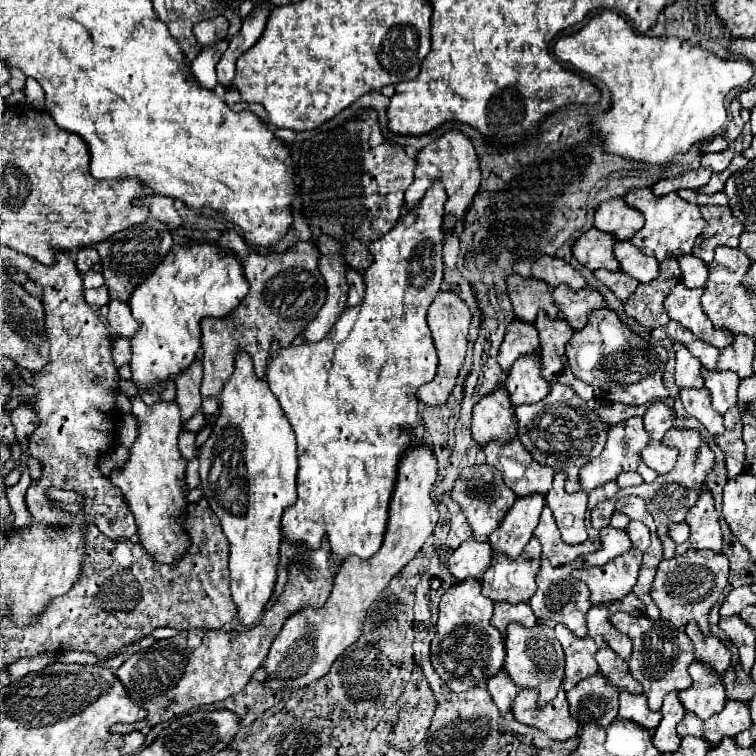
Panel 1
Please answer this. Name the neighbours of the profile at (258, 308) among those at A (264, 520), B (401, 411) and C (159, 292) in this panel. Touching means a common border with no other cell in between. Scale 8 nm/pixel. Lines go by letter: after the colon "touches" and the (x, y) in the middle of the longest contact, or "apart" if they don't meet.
A: touches (233, 368)
B: touches (269, 352)
C: touches (233, 306)

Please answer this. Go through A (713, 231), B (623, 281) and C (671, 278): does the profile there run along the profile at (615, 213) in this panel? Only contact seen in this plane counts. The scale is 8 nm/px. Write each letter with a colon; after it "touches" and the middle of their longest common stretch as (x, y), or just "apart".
A: apart
B: apart
C: apart

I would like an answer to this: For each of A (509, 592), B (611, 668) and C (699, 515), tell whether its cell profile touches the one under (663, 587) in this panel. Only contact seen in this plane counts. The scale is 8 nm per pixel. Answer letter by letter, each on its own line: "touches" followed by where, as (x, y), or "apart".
A: apart
B: apart
C: touches (698, 549)

